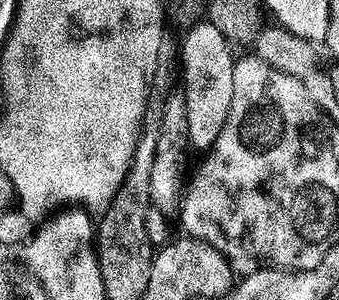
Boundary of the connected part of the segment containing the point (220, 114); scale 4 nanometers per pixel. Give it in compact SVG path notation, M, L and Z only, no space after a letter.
M207 20L187 27L183 34L184 38L180 42L180 65L186 120L190 124L188 140L195 149L197 146L200 152L204 152L212 146L230 112L230 100L234 96L234 46Z

